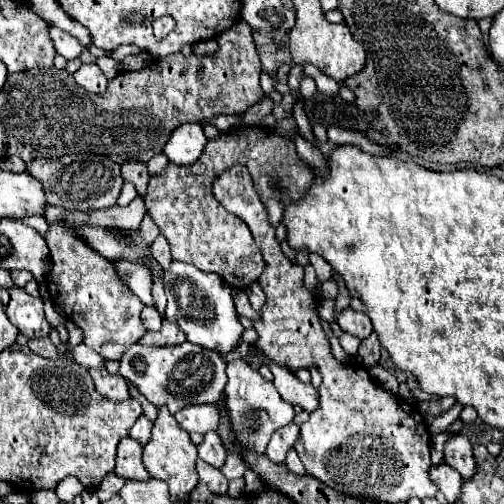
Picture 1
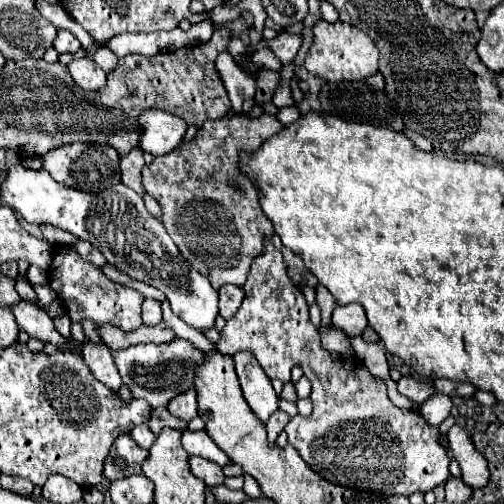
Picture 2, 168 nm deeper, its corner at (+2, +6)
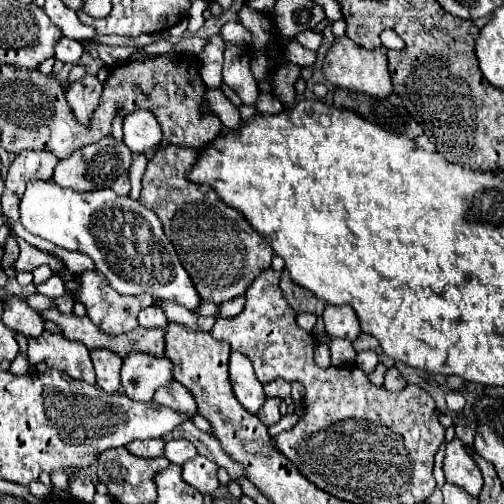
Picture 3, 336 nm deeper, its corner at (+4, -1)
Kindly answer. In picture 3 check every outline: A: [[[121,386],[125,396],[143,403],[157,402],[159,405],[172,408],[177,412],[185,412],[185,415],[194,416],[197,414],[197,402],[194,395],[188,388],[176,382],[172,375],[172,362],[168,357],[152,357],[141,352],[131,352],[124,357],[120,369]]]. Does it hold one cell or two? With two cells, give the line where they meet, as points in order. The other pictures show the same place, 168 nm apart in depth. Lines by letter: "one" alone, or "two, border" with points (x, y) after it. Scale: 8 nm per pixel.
A: two, border (173, 379), (168, 385), (158, 387), (154, 391), (152, 395), (153, 400)

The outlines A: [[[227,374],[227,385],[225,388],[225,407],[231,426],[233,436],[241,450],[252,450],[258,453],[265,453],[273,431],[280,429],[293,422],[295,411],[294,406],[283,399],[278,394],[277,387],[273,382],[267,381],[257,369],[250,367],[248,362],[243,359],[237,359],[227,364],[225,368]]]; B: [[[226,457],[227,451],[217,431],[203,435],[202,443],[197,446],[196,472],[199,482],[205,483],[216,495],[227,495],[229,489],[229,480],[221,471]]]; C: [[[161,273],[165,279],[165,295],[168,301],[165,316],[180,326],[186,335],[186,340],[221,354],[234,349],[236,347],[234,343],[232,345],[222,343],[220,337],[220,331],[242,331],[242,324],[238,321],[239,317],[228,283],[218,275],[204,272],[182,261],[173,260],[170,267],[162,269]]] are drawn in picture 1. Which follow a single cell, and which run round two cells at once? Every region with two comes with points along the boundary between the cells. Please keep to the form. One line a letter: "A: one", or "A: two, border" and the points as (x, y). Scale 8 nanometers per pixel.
A: one
B: two, border (197, 458), (209, 463), (220, 469)
C: one

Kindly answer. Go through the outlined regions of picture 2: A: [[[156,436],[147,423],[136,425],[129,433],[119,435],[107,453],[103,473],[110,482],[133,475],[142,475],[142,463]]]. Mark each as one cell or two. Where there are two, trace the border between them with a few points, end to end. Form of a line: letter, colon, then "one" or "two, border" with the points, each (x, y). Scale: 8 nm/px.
A: two, border (129, 433), (140, 446), (148, 450)

